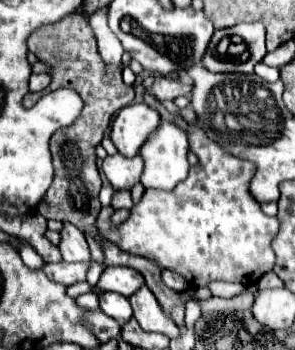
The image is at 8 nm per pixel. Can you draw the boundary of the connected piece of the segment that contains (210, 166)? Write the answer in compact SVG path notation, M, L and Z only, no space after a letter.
M197 125L189 127L189 145L191 151L199 157L199 163L189 169L189 177L181 181L181 185L177 185L169 193L161 189L147 189L143 199L133 207L131 217L121 225L111 223L114 209L111 206L103 207L95 221L97 235L103 241L117 245L125 253L153 259L163 269L183 275L191 287L205 287L211 281L255 283L275 265L275 253L271 249L271 241L279 233L279 219L267 217L261 211L259 203L249 193L249 181L255 173L255 165L225 153L217 143L209 141L209 137L205 137L205 133L197 129Z

